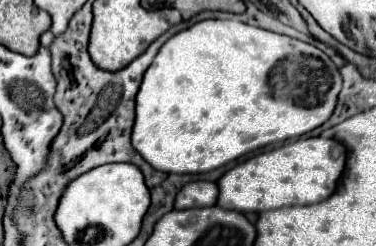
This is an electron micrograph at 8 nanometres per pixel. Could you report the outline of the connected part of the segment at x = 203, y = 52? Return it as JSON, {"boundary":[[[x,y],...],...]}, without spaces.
{"boundary":[[[207,19],[173,35],[145,71],[137,93],[133,147],[163,173],[207,173],[265,145],[301,137],[321,127],[337,105],[343,79],[337,65],[315,45],[241,21]]]}

